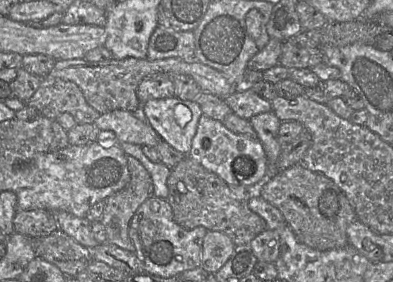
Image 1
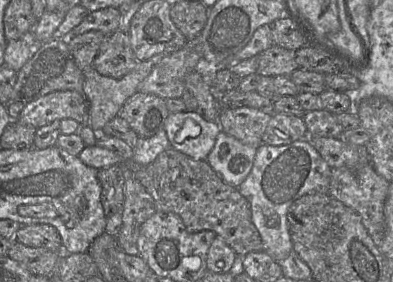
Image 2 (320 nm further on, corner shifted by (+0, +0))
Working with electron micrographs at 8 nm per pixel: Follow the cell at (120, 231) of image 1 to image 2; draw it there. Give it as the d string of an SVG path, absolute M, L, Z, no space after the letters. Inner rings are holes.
M128 176L124 187L122 226L116 236L118 246L129 255L138 255L137 238L141 225L157 211L144 186Z

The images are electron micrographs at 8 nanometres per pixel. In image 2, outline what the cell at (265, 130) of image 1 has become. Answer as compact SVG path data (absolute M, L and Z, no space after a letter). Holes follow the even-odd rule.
M308 138L283 146L262 143L257 147L249 175L238 187L240 194L249 202L251 220L258 230L263 251L279 262L293 251L287 221L292 203L310 193L328 193L331 168L324 161Z

